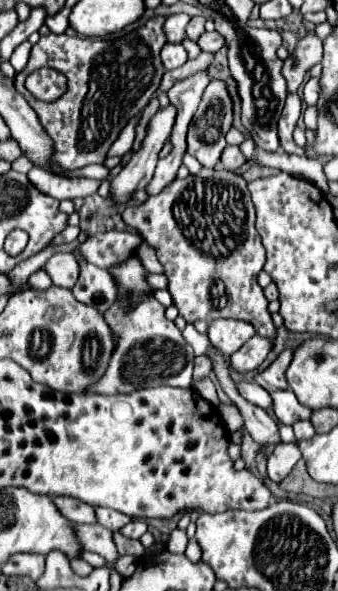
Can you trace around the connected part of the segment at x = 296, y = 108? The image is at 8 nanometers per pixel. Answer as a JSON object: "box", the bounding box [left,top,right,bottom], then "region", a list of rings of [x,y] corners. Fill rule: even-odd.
{"box":[279,94,301,154],"region":[[[289,94],[283,114],[279,118],[279,142],[287,154],[295,154],[299,150],[299,146],[293,140],[293,128],[297,126],[299,116],[301,116],[301,98],[297,94]]]}

